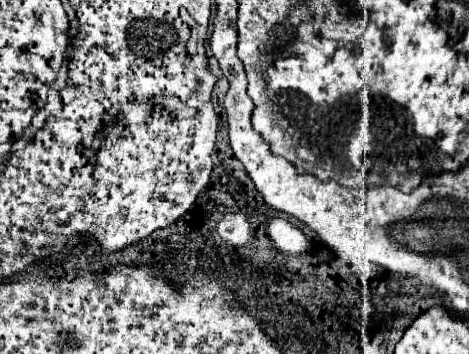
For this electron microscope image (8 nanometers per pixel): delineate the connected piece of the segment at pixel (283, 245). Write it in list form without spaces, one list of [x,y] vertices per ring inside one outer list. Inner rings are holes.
[[[280,216],[272,218],[266,224],[266,236],[278,252],[304,254],[308,250],[306,234],[286,218],[280,218]]]

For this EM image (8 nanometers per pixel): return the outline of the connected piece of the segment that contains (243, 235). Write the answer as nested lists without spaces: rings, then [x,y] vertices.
[[[240,212],[222,216],[222,220],[216,224],[216,232],[233,246],[242,246],[250,240],[250,224],[246,216]]]

